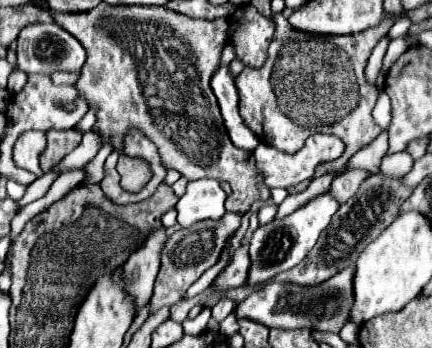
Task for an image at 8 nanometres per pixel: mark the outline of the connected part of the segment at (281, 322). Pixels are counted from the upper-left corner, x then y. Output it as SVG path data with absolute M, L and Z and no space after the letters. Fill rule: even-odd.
M345 268L343 272L335 274L327 282L311 288L295 286L295 284L279 284L279 282L269 282L265 288L253 292L247 300L237 304L235 316L239 318L251 318L253 322L259 322L269 328L313 328L313 330L323 330L323 332L335 332L347 324L349 320L349 310L351 310L351 300L353 300L353 268ZM283 292L285 292L285 306L283 306Z

